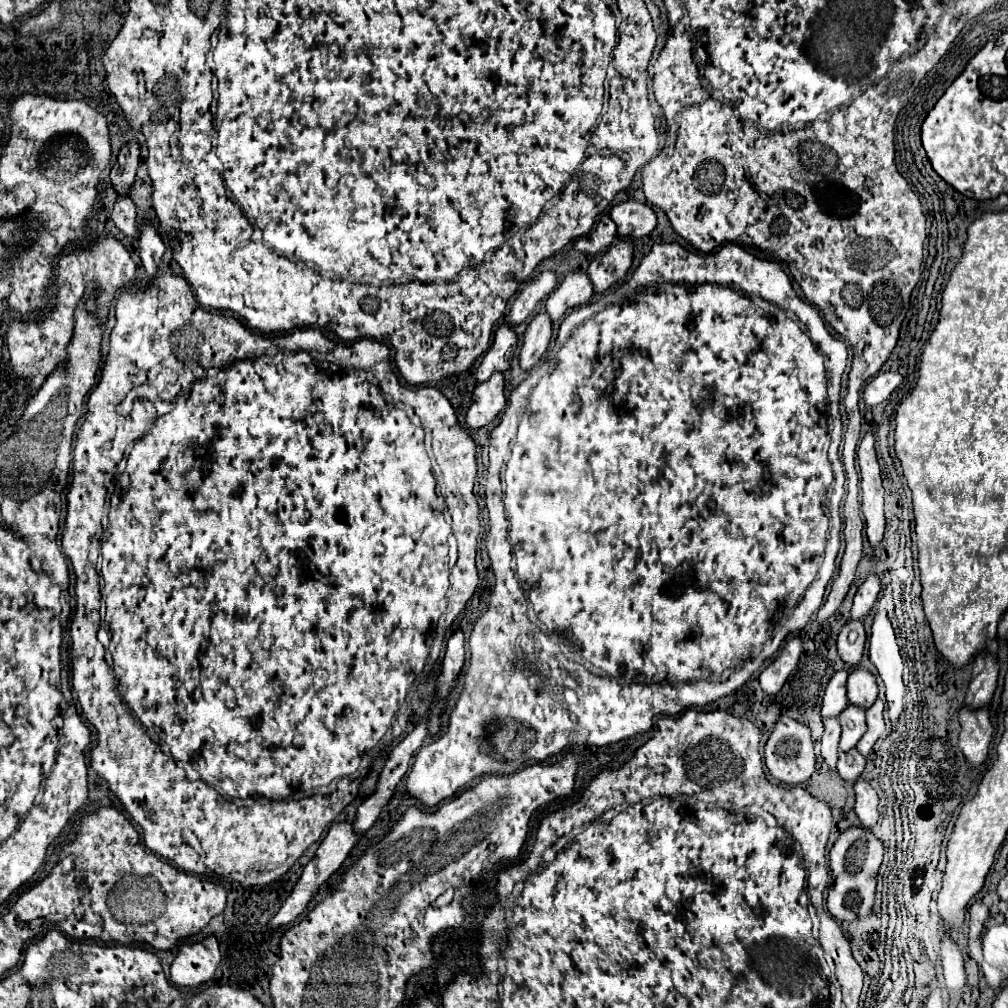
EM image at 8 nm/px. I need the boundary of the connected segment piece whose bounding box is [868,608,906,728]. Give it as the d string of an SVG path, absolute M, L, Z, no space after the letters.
M878 610L874 614L872 634L870 634L870 660L876 666L880 678L886 686L886 704L888 704L888 728L898 728L900 714L904 710L904 660L896 644L894 628L890 624L888 612Z

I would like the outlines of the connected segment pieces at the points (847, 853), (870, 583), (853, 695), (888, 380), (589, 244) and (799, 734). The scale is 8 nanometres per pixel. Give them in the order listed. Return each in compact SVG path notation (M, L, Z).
M846 828L830 848L830 888L826 908L836 920L854 920L872 910L876 892L876 874L882 862L882 842L868 828Z
M870 574L854 596L854 604L852 604L852 612L850 612L852 620L862 620L872 610L878 592L880 592L880 580L876 574Z
M856 666L850 670L850 676L848 676L848 700L852 704L858 704L858 706L864 706L864 708L870 708L874 704L878 696L878 686L876 686L876 678Z
M882 372L872 378L864 388L864 402L868 406L876 406L884 402L898 386L902 384L902 374L898 372Z
M602 216L590 234L578 238L576 250L596 254L602 252L602 248L608 248L614 240L616 240L616 224L612 222L610 216Z
M782 716L776 722L770 738L764 744L764 760L766 760L766 766L768 766L770 774L776 780L780 780L780 782L784 782L788 786L804 784L812 776L812 772L816 768L816 756L814 756L814 748L812 748L810 728L796 722L796 720L792 720L792 718Z

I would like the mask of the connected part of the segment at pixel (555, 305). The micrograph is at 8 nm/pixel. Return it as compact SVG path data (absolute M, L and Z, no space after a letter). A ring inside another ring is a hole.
M570 272L556 290L546 300L546 312L550 314L552 322L560 320L566 312L570 312L576 306L588 304L594 294L592 282L588 280L586 272Z

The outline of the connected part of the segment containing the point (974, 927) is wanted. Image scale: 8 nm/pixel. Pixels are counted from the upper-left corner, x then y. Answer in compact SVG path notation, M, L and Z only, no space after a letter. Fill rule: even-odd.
M976 900L970 906L970 940L978 940L988 918L988 906L982 900Z

